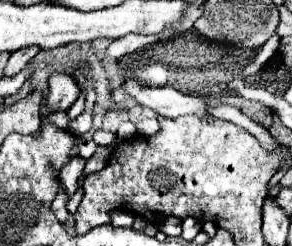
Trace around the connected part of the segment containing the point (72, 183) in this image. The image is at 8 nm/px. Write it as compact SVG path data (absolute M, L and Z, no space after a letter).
M72 156L72 160L68 160L68 164L64 164L64 168L60 170L60 180L62 180L68 196L72 196L76 192L80 176L82 176L82 170L84 170L84 164L86 164L84 158Z

